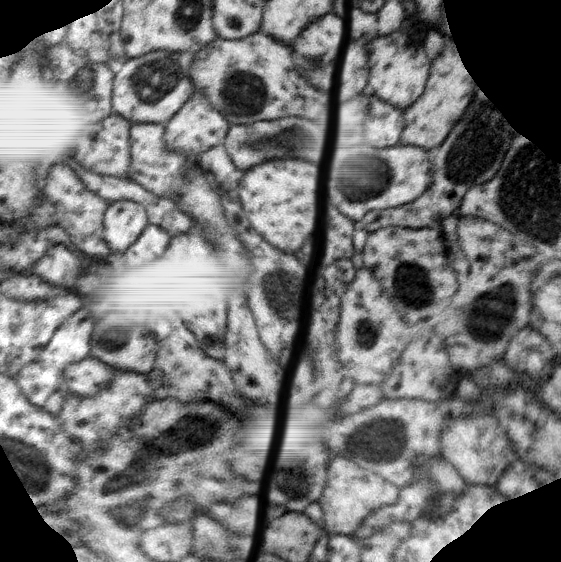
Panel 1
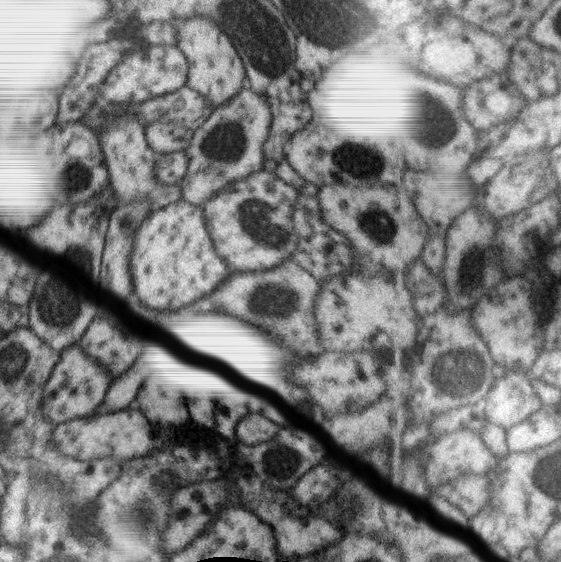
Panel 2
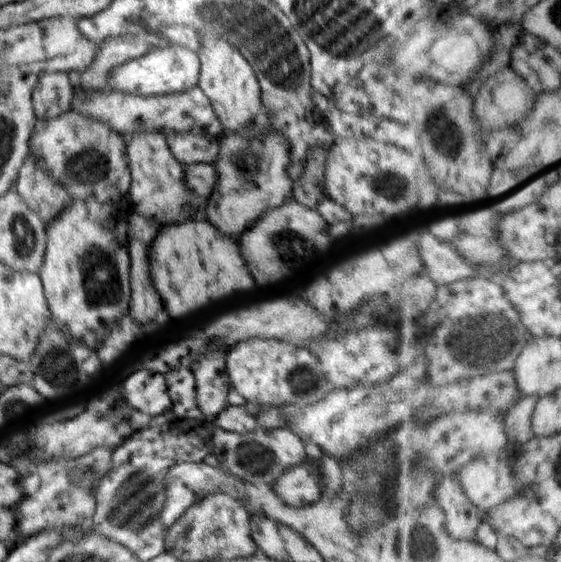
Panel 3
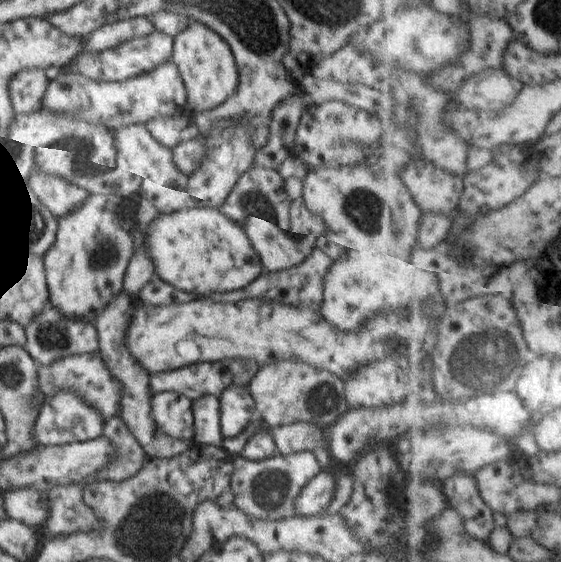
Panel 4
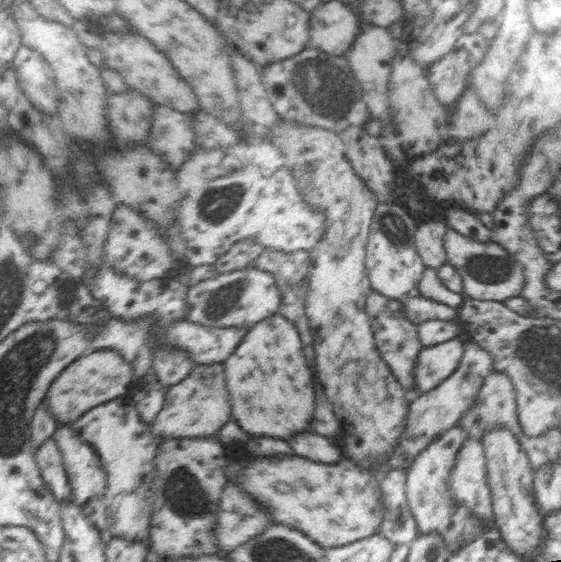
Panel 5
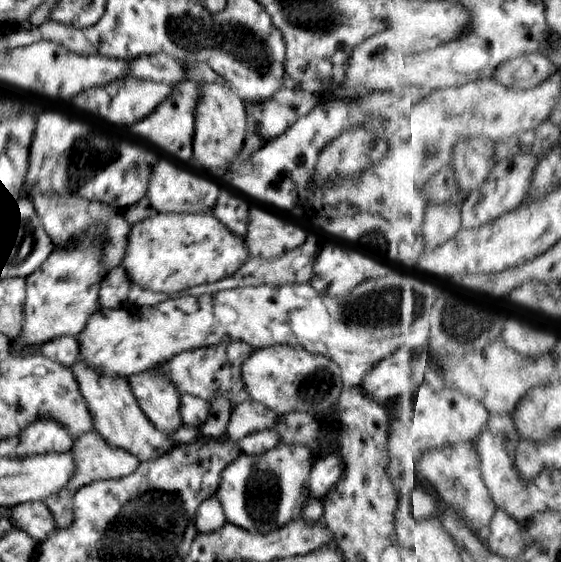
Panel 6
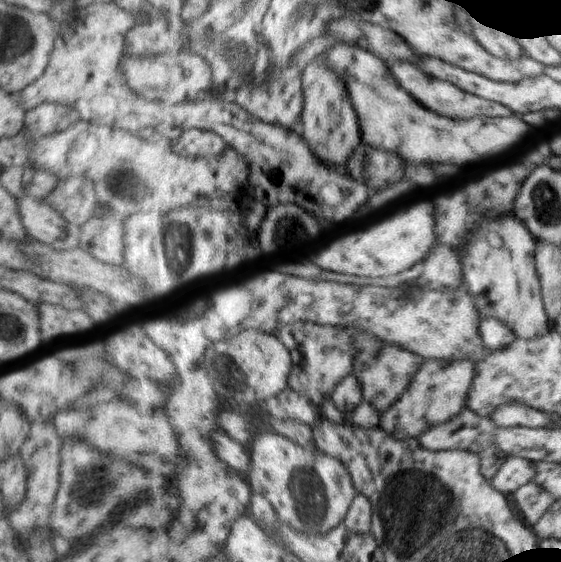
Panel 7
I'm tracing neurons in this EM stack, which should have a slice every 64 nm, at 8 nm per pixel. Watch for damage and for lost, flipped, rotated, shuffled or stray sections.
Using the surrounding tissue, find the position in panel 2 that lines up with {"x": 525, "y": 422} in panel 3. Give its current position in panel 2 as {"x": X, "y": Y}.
{"x": 504, "y": 444}

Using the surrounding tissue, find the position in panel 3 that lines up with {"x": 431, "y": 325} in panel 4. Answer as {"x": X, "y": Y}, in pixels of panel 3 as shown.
{"x": 424, "y": 302}

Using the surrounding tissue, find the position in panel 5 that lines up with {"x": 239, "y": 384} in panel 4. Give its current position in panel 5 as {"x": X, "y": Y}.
{"x": 394, "y": 309}

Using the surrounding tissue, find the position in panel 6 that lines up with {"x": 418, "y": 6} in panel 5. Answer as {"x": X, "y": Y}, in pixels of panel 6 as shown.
{"x": 533, "y": 455}

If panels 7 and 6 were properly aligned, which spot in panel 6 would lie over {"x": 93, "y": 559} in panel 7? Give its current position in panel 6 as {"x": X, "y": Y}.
{"x": 457, "y": 551}

